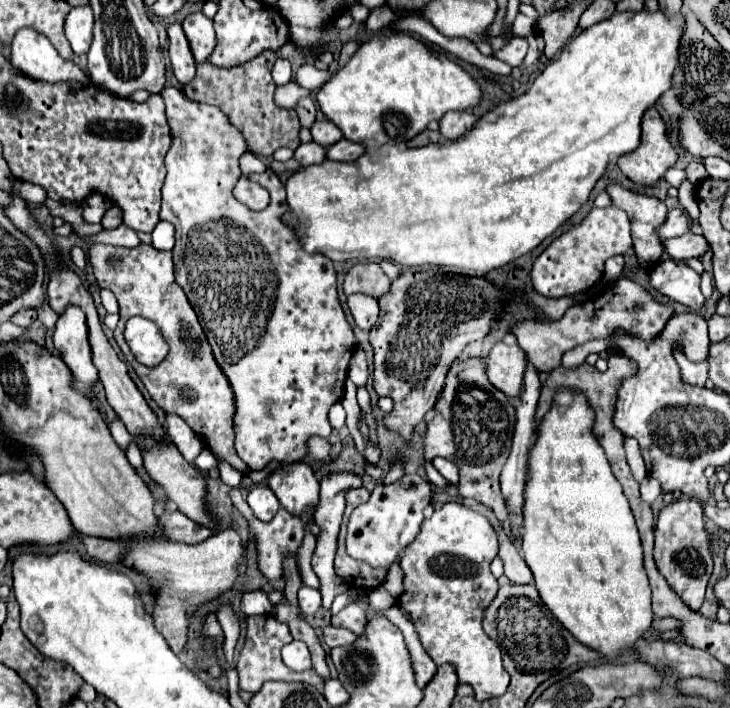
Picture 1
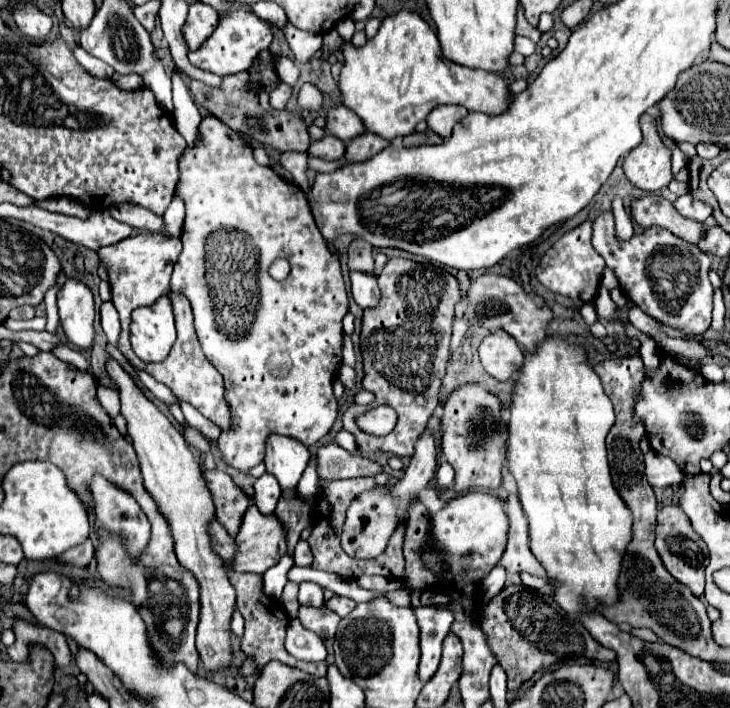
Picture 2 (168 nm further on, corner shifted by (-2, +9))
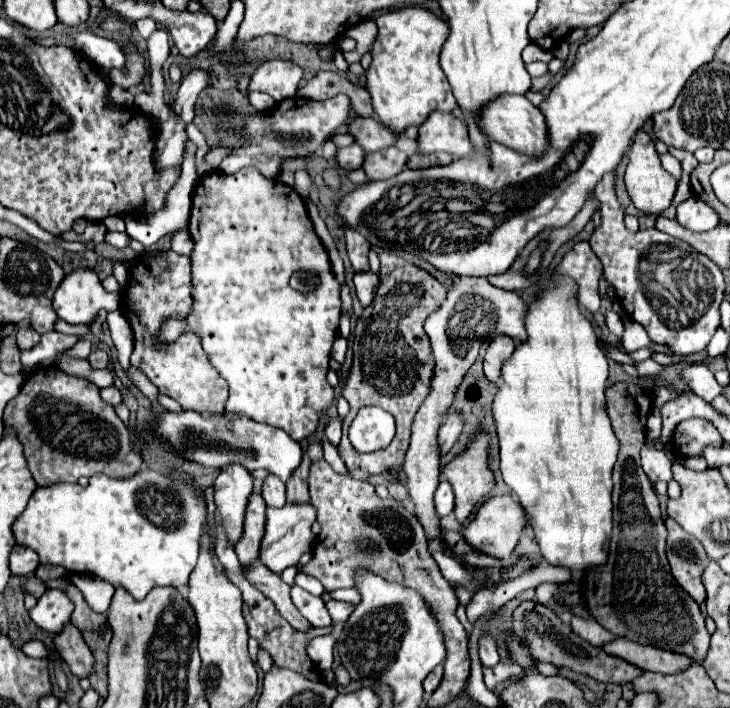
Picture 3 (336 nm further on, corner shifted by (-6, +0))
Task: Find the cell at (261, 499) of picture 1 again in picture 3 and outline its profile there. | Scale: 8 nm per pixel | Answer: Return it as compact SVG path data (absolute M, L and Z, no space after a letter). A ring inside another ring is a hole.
M269 476L269 478L263 482L261 496L263 496L263 500L265 500L267 506L283 508L283 506L285 506L285 484L283 484L277 476Z

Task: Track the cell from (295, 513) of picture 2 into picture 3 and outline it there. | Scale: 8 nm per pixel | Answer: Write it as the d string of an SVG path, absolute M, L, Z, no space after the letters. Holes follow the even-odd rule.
M305 456L301 468L295 470L295 476L287 482L287 502L291 504L307 504L309 502L309 458Z

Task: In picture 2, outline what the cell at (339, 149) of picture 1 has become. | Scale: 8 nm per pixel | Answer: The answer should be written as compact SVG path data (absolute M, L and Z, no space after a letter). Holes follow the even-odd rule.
M363 133L359 137L355 137L353 141L347 143L347 153L345 153L345 159L351 163L361 163L361 161L367 161L371 159L375 153L383 151L385 147L389 147L389 141L375 135L375 133Z

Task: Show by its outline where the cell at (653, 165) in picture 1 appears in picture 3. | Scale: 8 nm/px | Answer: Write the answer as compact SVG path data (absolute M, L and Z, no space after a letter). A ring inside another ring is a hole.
M639 130L635 134L635 142L629 150L629 164L625 170L625 186L627 186L627 192L633 200L633 204L641 212L647 212L647 214L661 214L663 210L667 210L671 206L675 190L677 190L677 180L661 166L661 158L655 150L653 138L643 130Z

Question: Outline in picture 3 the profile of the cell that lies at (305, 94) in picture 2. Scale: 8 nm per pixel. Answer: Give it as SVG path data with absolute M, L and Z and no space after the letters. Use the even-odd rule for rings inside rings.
M337 94L329 100L309 100L309 98L287 98L273 106L265 118L245 118L245 134L259 134L257 142L249 142L247 146L235 148L225 160L221 162L221 170L233 174L243 166L255 166L265 178L273 178L279 172L279 162L285 158L297 158L313 154L339 126L347 124L349 120L349 98L345 94Z

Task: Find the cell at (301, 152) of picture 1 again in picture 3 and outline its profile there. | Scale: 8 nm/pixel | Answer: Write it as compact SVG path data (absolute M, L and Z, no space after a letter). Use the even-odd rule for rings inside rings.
M351 144L347 148L339 148L335 160L337 160L339 168L343 168L343 170L355 170L355 168L361 168L363 156L365 156L365 152L357 144Z

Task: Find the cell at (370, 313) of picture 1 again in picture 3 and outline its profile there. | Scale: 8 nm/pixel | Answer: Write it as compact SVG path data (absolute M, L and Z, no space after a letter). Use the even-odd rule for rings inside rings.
M357 272L353 280L355 280L357 298L359 298L361 306L367 308L375 298L375 292L377 292L377 286L379 286L379 276L373 274L373 272Z

